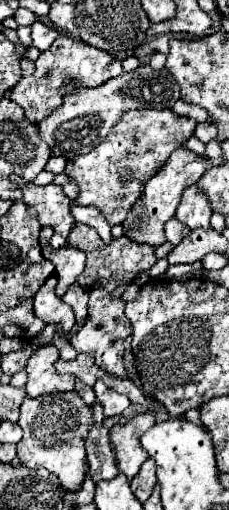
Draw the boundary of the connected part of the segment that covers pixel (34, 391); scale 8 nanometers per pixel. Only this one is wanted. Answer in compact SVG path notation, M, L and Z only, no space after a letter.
M53 345L39 347L27 363L27 397L41 397L57 391L73 391L75 377L61 375L55 371L53 363L59 359L59 351Z

